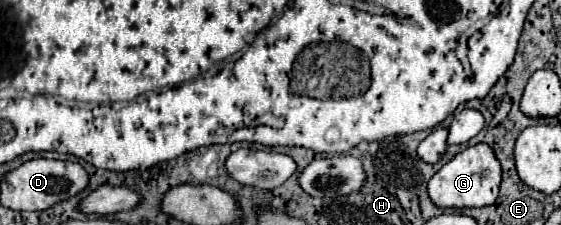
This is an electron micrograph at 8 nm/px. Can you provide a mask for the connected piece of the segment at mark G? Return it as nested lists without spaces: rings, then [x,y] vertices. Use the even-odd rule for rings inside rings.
[[[475,144],[459,152],[429,180],[429,196],[439,208],[489,206],[497,200],[499,184],[501,184],[501,164],[497,162],[493,148],[489,144]]]

